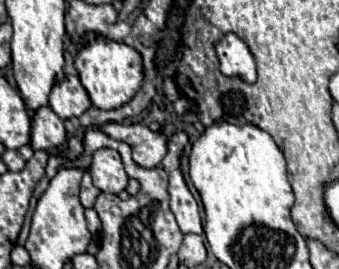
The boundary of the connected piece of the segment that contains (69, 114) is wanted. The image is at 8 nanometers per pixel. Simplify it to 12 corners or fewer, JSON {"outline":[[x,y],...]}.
{"outline":[[79,76],[53,86],[49,106],[61,120],[81,116],[91,100]]}

